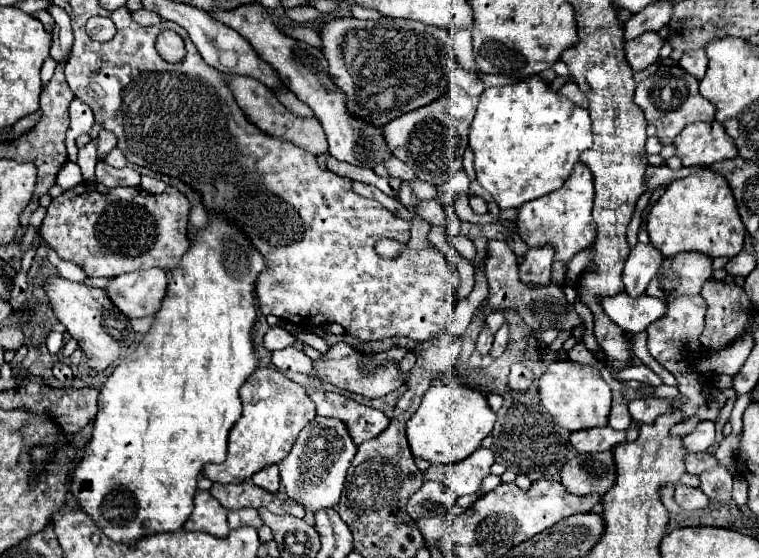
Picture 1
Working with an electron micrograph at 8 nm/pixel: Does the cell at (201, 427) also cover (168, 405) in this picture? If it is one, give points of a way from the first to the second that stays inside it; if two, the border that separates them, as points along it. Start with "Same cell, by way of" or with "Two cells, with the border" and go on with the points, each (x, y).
Same cell, by way of (201, 415)

